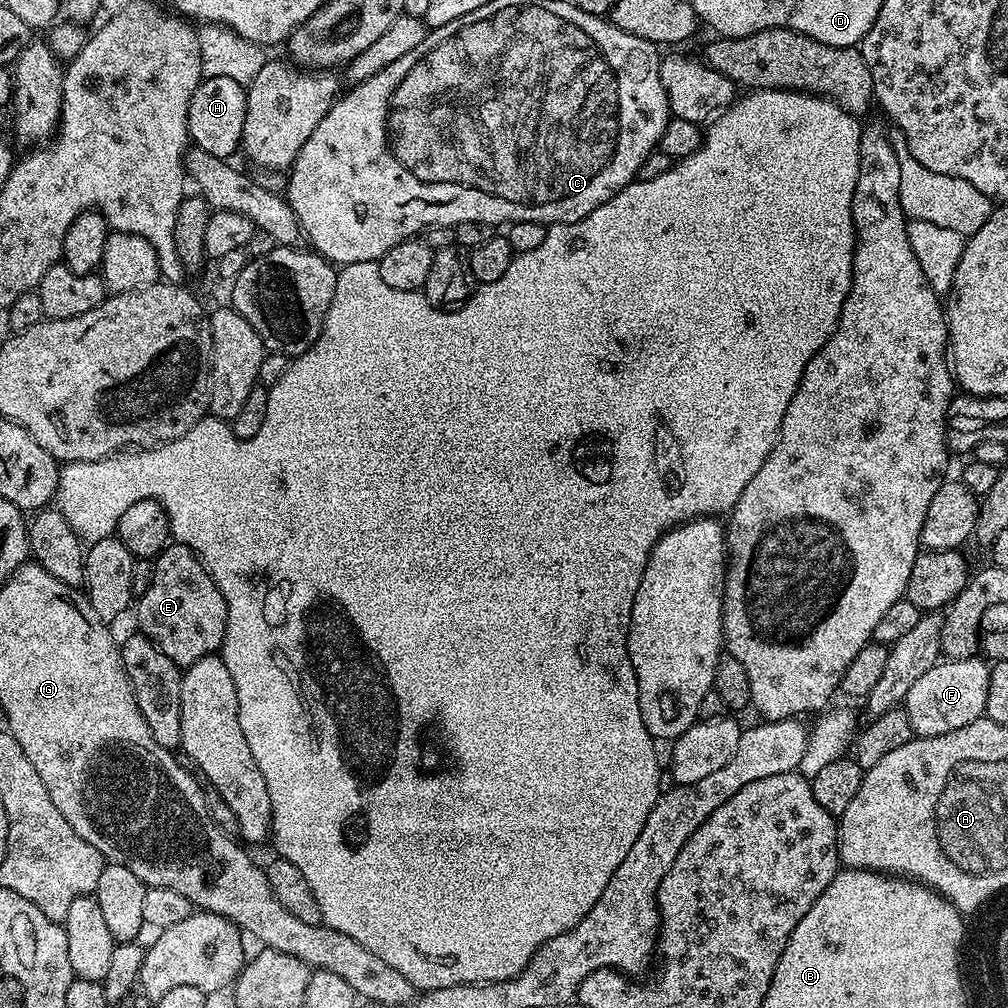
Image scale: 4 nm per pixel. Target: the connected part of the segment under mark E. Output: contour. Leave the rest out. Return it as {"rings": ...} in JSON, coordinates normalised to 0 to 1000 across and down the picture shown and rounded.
{"rings":[[[168,539],[154,553],[149,581],[145,589],[138,591],[134,603],[138,626],[177,660],[186,661],[196,657],[196,653],[211,650],[222,636],[226,616],[224,593],[220,593],[194,549],[183,540]]]}

